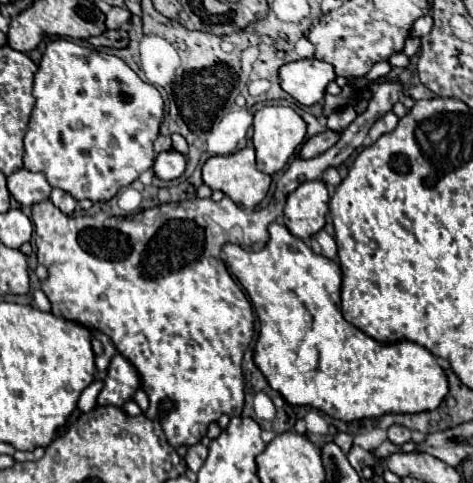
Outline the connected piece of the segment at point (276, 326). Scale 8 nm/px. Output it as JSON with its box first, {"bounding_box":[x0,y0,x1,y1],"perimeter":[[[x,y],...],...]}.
{"bounding_box":[225,225,449,421],"perimeter":[[[269,225],[271,241],[261,251],[245,251],[235,243],[225,243],[229,271],[247,291],[261,329],[255,345],[255,365],[261,369],[269,385],[279,391],[291,405],[311,405],[339,421],[359,421],[381,417],[385,413],[421,413],[441,405],[449,391],[443,367],[425,347],[399,341],[383,345],[367,337],[361,329],[347,323],[339,309],[341,269],[335,261],[313,253],[285,225]]]}

